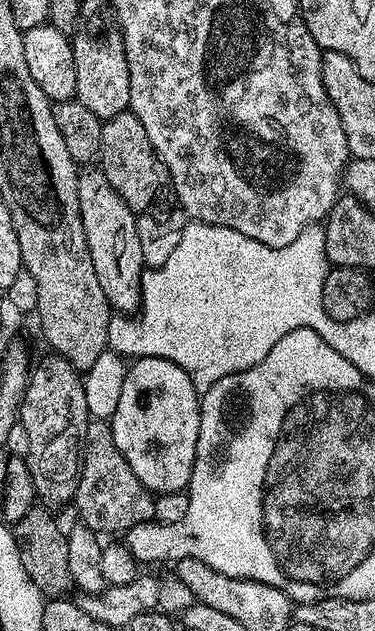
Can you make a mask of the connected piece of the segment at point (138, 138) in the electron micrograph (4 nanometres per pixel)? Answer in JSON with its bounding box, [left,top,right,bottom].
[99,110,169,214]

